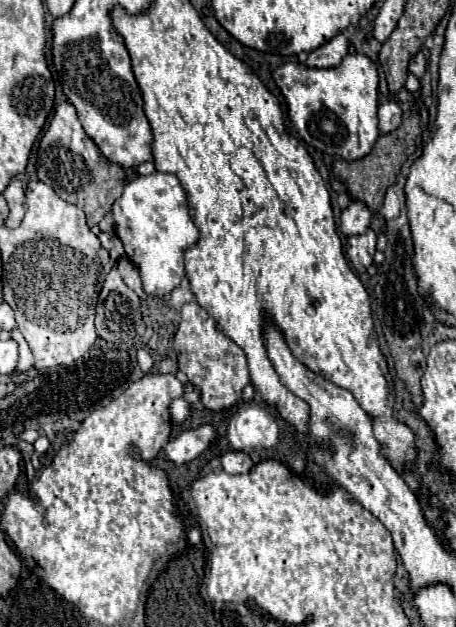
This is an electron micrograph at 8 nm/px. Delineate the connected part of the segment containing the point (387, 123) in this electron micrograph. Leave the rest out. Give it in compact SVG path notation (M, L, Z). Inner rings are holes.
M395 101L383 103L379 107L379 129L381 129L381 133L389 133L389 131L397 129L401 123L401 115L403 115L403 111L401 111L399 103L395 103Z

